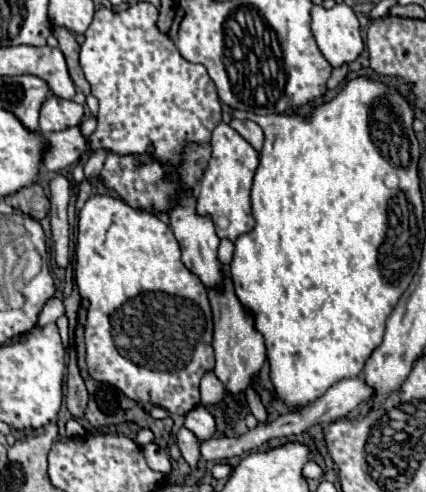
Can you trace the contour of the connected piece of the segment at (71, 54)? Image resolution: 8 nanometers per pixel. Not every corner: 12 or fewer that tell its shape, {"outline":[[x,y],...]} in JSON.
{"outline":[[54,26],[70,76],[76,88],[88,96],[90,86],[84,78],[80,44],[74,34]]}

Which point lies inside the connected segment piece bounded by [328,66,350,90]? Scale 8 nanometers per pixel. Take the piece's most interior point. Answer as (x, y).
(339, 75)

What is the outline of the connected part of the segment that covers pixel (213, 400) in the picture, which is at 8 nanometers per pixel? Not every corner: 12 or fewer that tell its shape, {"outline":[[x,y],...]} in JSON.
{"outline":[[214,372],[200,380],[202,404],[218,404],[226,390]]}

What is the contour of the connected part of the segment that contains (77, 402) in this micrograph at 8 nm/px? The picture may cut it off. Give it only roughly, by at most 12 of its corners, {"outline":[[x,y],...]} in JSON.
{"outline":[[76,360],[68,364],[66,406],[80,420],[88,392]]}

